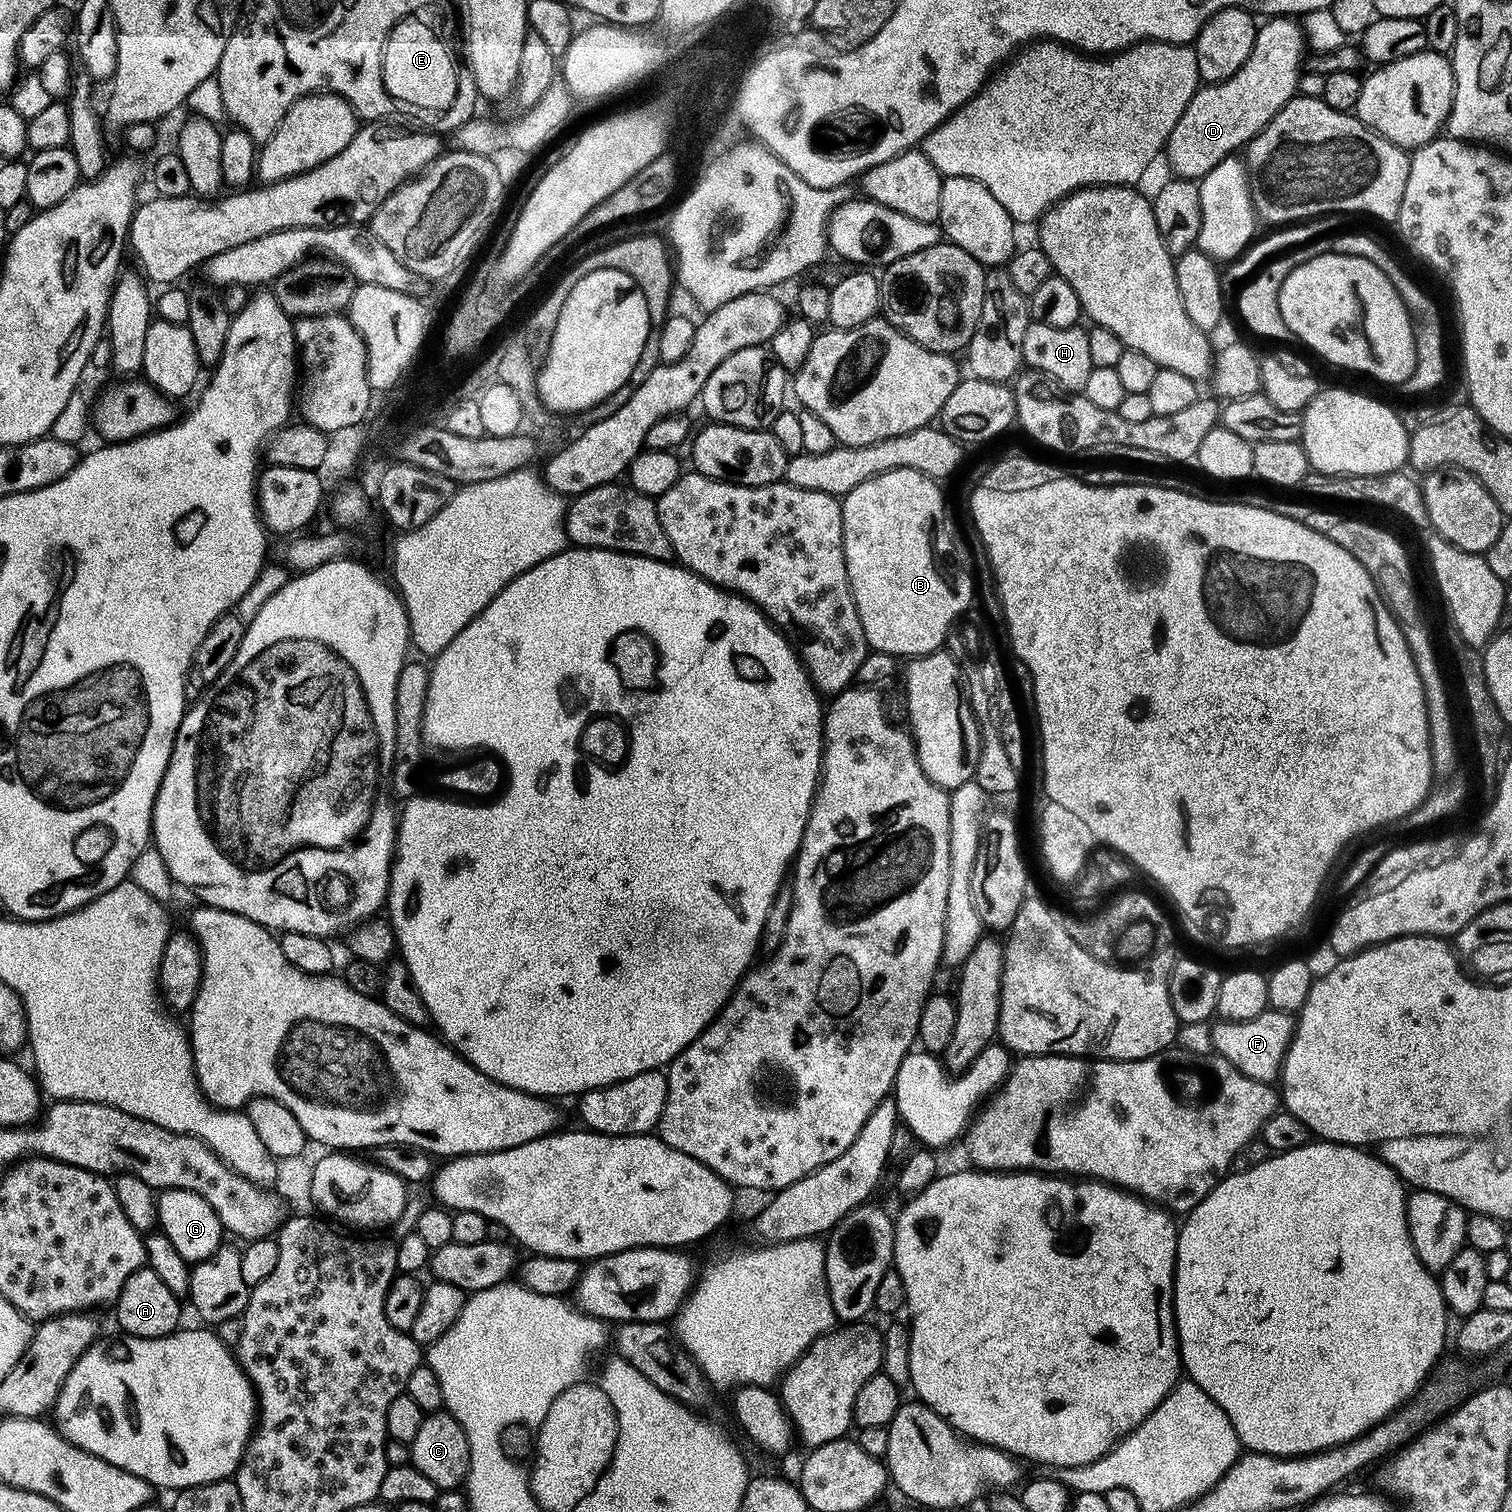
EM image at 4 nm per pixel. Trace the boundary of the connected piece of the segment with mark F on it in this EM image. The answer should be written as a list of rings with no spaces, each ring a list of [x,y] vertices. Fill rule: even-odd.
[[[1265,1010],[1246,1021],[1217,1019],[1211,1029],[1212,1052],[1219,1059],[1230,1062],[1230,1066],[1234,1066],[1246,1078],[1272,1084],[1279,1077],[1280,1067],[1284,1065],[1292,1041],[1294,1020],[1287,1012]]]

